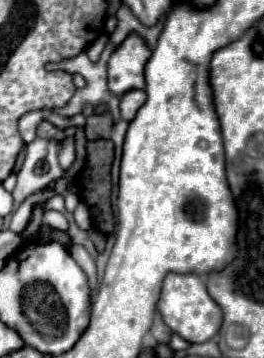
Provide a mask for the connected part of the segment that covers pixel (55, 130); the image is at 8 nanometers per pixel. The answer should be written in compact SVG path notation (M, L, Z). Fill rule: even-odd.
M40 121L40 125L38 125L38 137L42 137L42 139L56 139L56 141L62 141L66 135L64 135L64 131L60 129L60 127L56 127L56 125L52 125L50 121Z

